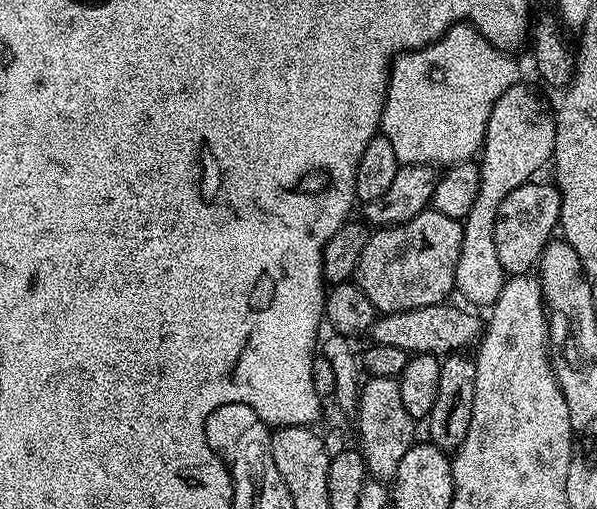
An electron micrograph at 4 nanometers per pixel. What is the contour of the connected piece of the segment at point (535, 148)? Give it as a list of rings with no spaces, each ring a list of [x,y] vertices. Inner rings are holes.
[[[525,81],[509,87],[489,115],[483,148],[479,153],[479,183],[477,195],[463,218],[461,255],[454,272],[455,288],[462,297],[475,304],[490,307],[503,289],[505,274],[497,257],[495,223],[497,211],[506,195],[517,187],[528,184],[546,162],[552,160],[556,129],[554,112],[547,109],[538,93]]]

